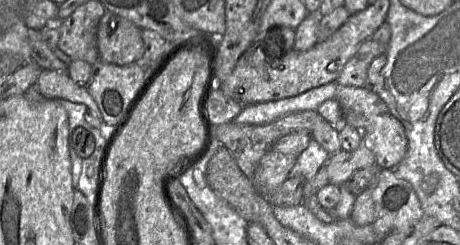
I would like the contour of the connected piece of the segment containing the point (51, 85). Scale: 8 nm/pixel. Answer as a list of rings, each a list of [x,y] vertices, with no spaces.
[[[42,70],[35,89],[46,99],[67,100],[85,104],[88,107],[88,112],[93,117],[102,120],[101,112],[87,87],[80,86],[74,82],[68,72]]]

